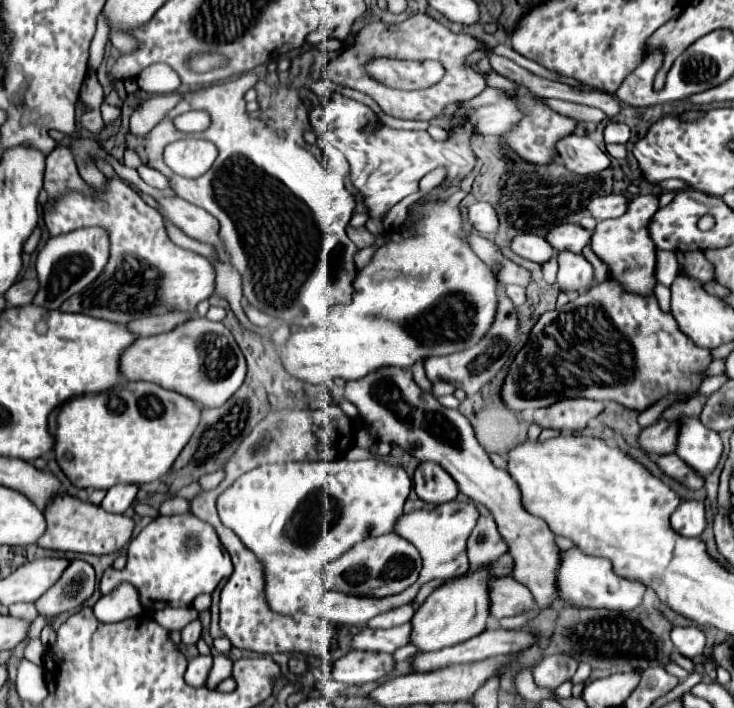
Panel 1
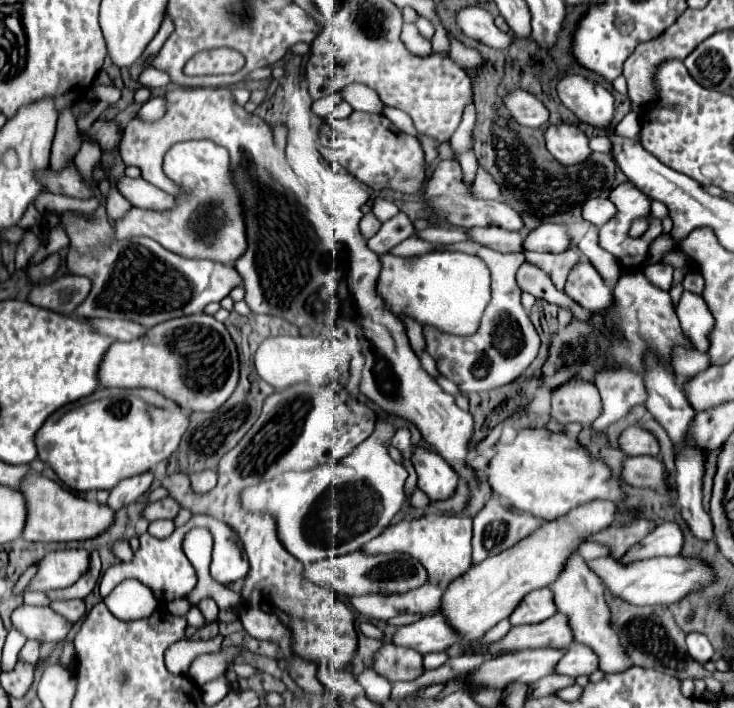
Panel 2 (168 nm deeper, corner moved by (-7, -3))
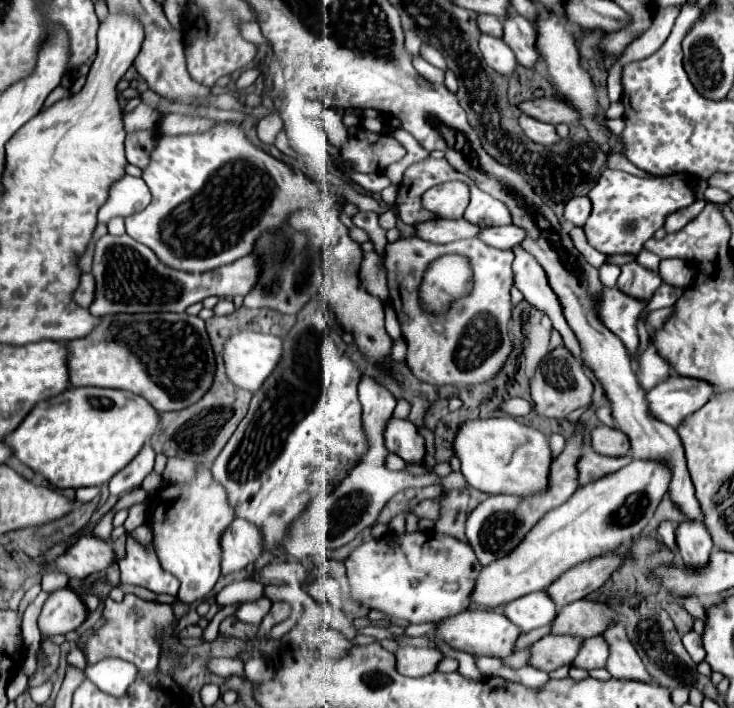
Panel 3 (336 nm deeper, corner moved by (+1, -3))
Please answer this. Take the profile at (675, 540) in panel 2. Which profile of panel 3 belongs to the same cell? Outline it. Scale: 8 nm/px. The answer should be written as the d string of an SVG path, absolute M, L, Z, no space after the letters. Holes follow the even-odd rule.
M599 556L581 562L563 576L559 576L545 592L553 596L557 608L563 608L565 604L585 598L589 592L599 590L607 582L611 572L619 568L619 562L621 562L619 556Z

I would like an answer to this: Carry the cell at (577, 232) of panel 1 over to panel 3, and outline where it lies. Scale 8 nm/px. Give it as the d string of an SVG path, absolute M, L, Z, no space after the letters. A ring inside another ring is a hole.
M509 224L509 226L485 226L485 228L481 228L481 236L477 236L477 238L483 240L487 246L509 250L515 244L523 242L525 232L513 224Z

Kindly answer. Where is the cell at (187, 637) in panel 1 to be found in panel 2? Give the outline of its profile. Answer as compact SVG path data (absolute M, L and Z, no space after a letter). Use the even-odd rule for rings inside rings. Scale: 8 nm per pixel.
M205 598L205 600L201 600L201 602L197 604L197 608L201 610L201 614L203 614L203 618L205 618L205 626L209 626L209 624L213 624L213 622L217 620L219 608L217 608L217 604L215 604L213 600Z

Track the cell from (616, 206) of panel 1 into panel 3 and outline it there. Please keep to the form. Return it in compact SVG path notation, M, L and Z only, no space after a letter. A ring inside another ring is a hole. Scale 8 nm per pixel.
M581 196L581 198L571 198L567 204L565 204L565 220L573 222L575 226L585 226L587 218L591 214L591 204L587 200L587 196Z

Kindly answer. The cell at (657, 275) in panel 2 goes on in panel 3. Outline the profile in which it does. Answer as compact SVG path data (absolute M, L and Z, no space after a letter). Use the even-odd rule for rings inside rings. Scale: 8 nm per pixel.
M641 250L639 254L637 254L637 262L641 262L645 268L649 268L649 270L657 270L659 268L659 256L657 254L653 254L653 252L649 252L649 250Z

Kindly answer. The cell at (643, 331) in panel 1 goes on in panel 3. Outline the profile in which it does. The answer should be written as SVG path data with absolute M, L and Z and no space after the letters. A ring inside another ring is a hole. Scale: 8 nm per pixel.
M631 262L621 266L621 276L619 276L619 290L641 300L651 300L653 292L661 286L661 276L653 270L643 268L639 262Z

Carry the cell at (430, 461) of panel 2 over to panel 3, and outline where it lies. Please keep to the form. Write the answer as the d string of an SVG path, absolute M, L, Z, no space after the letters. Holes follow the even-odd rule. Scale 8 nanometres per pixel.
M389 418L389 428L385 428L385 446L387 450L401 456L407 464L421 462L425 454L423 438L417 434L417 428L407 418Z

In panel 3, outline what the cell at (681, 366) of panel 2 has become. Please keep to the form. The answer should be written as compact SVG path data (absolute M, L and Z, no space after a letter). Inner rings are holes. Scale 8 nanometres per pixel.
M649 344L649 348L639 358L635 374L637 374L637 380L639 380L641 388L647 392L649 388L657 386L661 380L667 380L671 376L671 366L659 356L655 346Z

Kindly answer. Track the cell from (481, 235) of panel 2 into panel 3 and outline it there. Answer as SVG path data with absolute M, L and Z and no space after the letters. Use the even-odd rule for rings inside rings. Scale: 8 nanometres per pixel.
M433 218L427 220L425 224L415 224L415 234L427 242L435 244L449 244L453 240L461 238L473 238L481 230L479 226L459 218L459 220L443 220L443 218Z

